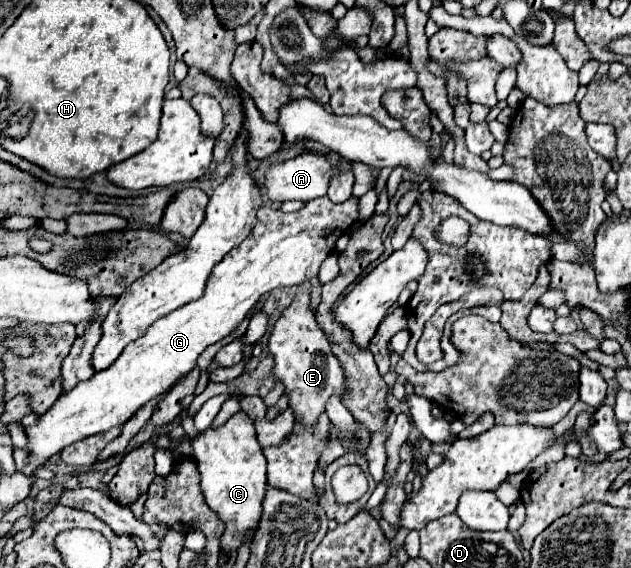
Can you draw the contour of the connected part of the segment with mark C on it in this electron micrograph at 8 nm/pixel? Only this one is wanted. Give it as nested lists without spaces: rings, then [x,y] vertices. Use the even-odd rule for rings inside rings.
[[[245,412],[233,414],[225,424],[217,428],[207,428],[191,438],[193,456],[201,474],[201,490],[205,502],[219,518],[227,524],[221,536],[221,548],[237,550],[243,542],[243,536],[249,528],[257,528],[261,518],[261,502],[265,498],[265,456],[261,444],[257,442],[255,424]]]

